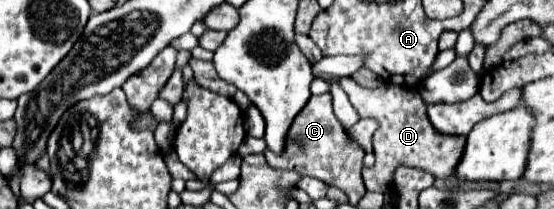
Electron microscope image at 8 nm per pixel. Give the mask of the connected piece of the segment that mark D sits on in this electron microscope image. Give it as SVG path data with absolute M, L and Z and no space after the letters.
M340 77L340 87L346 91L350 103L362 117L374 117L380 121L380 129L374 133L374 155L376 163L370 169L362 171L364 185L368 191L380 191L390 189L394 185L394 169L398 165L414 167L428 171L435 178L445 179L454 173L456 163L462 157L464 151L464 137L446 137L438 135L438 131L430 125L426 117L426 105L418 93L418 89L406 89L392 83L382 83L376 89L366 89L358 85L352 77Z

